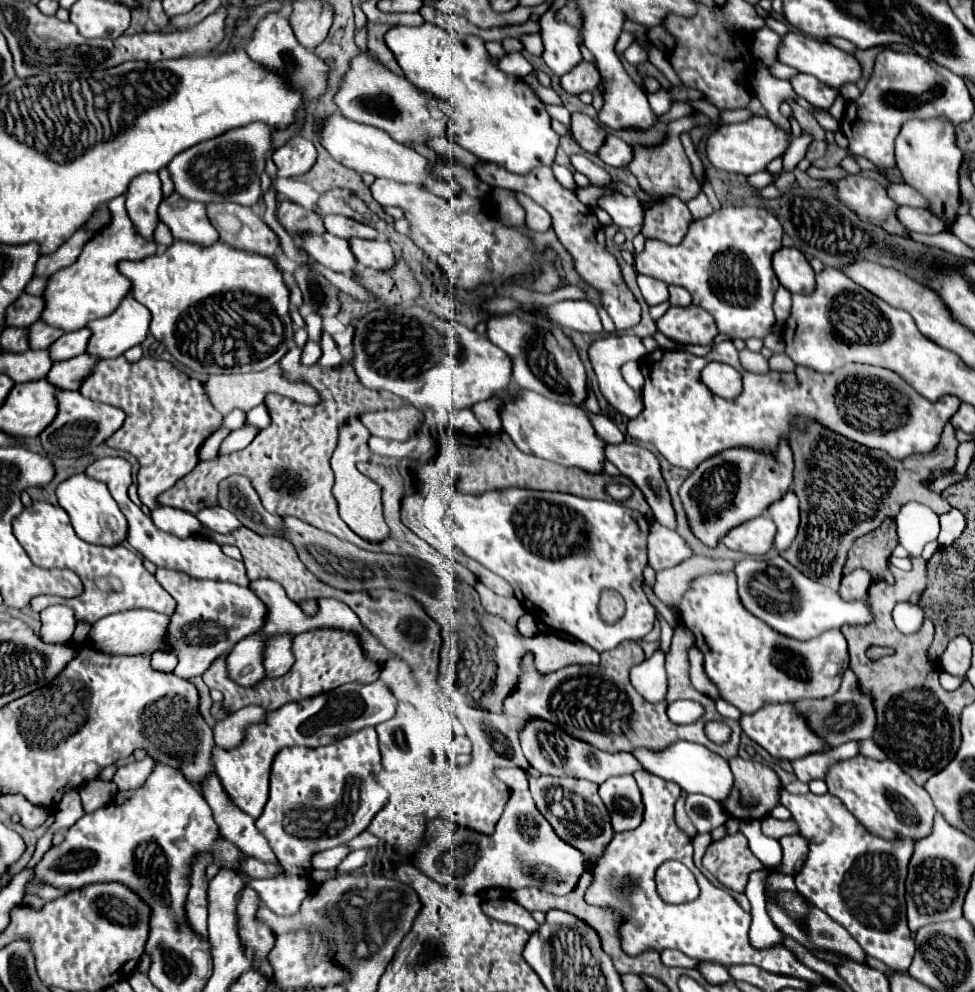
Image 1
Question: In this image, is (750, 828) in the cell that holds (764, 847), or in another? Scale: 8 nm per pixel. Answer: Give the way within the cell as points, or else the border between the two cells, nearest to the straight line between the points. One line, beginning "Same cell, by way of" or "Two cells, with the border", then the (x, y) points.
Same cell, by way of (754, 839)

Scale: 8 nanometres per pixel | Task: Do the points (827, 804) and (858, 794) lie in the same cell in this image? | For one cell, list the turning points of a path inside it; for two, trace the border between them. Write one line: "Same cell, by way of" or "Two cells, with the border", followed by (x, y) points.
Two cells, with the border (828, 793), (837, 796), (844, 803), (844, 806), (870, 832), (887, 839), (913, 838), (915, 841)

